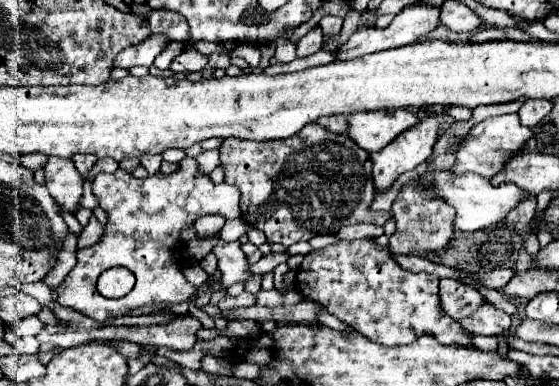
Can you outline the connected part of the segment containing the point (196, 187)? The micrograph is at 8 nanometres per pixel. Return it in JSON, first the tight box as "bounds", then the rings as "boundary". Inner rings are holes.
{"bounds":[58,158,240,322],"boundary":[[[184,158],[180,170],[174,174],[156,172],[144,180],[134,178],[122,168],[114,174],[100,172],[92,180],[92,192],[100,208],[108,214],[108,222],[104,224],[100,242],[76,252],[76,266],[58,286],[58,302],[96,322],[126,316],[130,310],[142,306],[186,302],[194,296],[196,286],[192,286],[182,274],[180,262],[184,262],[184,258],[174,252],[182,246],[180,232],[194,226],[194,222],[206,214],[220,214],[226,218],[240,216],[238,188],[230,184],[212,184],[208,176],[198,174],[194,158]],[[114,266],[124,266],[136,276],[134,288],[118,300],[104,298],[96,290],[96,280],[102,270]]]}

